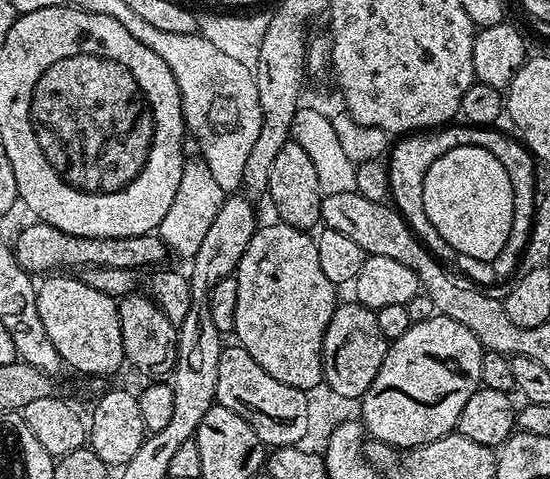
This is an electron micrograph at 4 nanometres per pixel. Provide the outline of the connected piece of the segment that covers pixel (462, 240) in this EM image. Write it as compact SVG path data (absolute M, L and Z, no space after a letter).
M463 145L443 153L427 177L423 177L423 209L431 217L431 225L439 229L439 237L459 254L493 263L507 245L513 216L513 186L507 169L499 165L499 157L482 147Z

